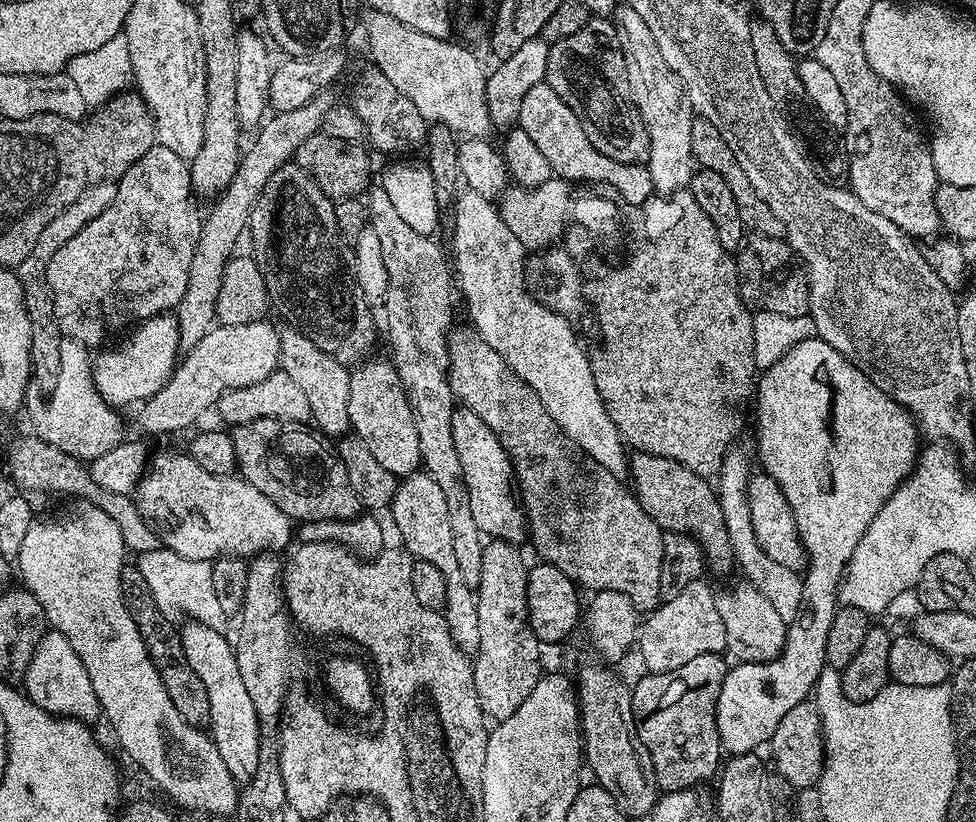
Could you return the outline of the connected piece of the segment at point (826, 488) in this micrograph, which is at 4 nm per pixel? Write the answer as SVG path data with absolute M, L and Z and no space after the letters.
M819 338L798 342L798 346L794 346L786 354L782 354L782 358L778 358L778 362L774 362L774 366L763 369L754 388L754 412L755 408L756 448L760 451L760 464L764 467L761 469L763 475L774 478L774 482L778 482L778 486L794 514L794 522L798 526L798 538L806 553L806 567L802 572L802 602L798 606L798 614L788 624L786 642L780 655L775 660L737 663L735 666L729 667L726 678L722 682L722 690L718 694L716 703L716 729L720 735L721 749L732 756L756 752L763 744L765 747L771 741L774 730L778 730L778 722L782 722L782 718L786 718L786 714L790 714L790 710L794 710L794 706L803 704L809 699L810 693L815 689L816 679L819 678L826 666L826 638L830 635L830 622L834 622L834 614L838 607L837 592L845 568L850 562L851 555L854 554L855 547L858 546L859 539L863 537L875 515L882 510L883 504L891 498L896 488L911 476L918 455L918 445L916 446L918 425L912 419L912 415L898 402L894 402L894 398L890 398L882 390L878 390L878 386L871 384L862 374L862 370L854 367L841 352L834 350L834 346L830 346Z

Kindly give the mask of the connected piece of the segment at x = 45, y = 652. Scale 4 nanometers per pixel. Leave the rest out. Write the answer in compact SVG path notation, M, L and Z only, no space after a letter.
M55 630L45 631L44 636L38 642L34 650L34 658L24 671L22 688L33 704L37 704L52 716L85 722L101 719L98 696L94 692L86 667L83 666L81 659L78 658L78 654L74 652L66 637Z

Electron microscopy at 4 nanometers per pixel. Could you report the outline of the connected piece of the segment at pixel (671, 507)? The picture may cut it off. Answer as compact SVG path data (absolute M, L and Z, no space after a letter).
M633 451L630 456L631 491L636 501L658 522L665 532L687 532L704 548L704 563L709 573L724 576L733 571L736 559L730 550L730 534L726 534L726 518L722 518L722 506L717 489L707 479L674 462L670 458L655 456L649 452Z

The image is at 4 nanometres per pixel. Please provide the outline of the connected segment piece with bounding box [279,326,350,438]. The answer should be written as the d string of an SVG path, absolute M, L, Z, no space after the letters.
M288 326L280 335L280 363L279 367L306 393L312 411L311 423L325 437L340 438L350 428L350 372L345 365L338 363L333 356L326 354L326 350L318 350L310 338L303 336L295 328Z

